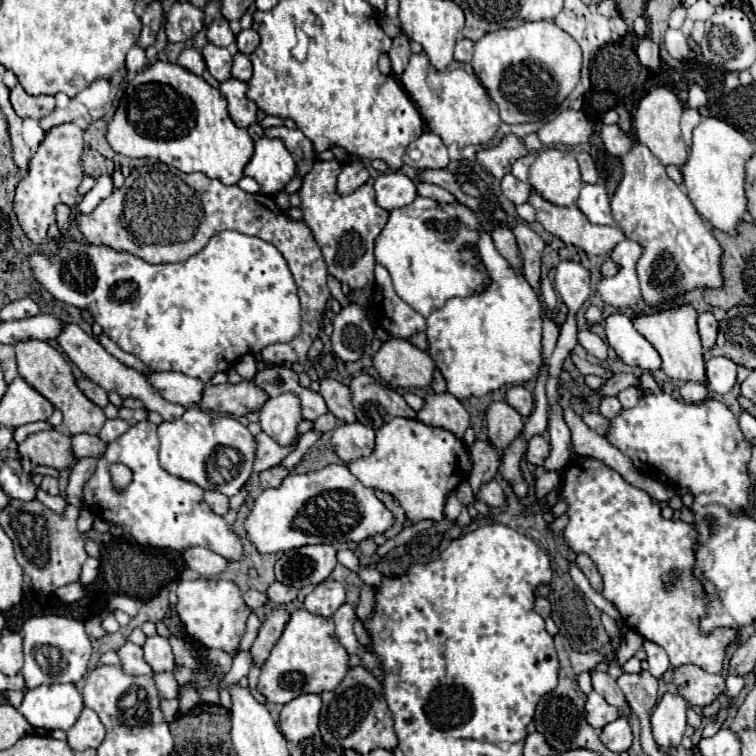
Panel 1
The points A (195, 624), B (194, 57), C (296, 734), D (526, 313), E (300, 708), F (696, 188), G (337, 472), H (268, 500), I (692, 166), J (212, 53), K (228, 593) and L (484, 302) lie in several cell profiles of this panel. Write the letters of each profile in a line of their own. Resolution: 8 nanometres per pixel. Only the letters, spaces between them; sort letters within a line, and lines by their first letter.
A K
B
C E
D L
F I
G H
J

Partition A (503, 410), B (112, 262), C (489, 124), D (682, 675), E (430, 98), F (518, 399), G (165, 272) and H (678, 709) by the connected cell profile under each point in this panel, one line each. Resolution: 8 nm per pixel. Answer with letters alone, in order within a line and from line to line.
A
B G
C E
D
F
H

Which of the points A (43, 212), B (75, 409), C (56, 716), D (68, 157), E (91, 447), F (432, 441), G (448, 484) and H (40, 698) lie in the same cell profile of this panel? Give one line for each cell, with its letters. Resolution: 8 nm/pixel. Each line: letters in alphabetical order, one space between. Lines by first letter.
A D
B
C H
E
F G

